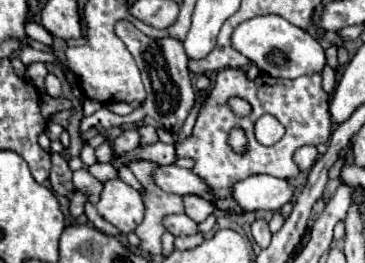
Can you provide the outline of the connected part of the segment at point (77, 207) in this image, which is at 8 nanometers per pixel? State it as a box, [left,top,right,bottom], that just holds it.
[66,192,88,224]

